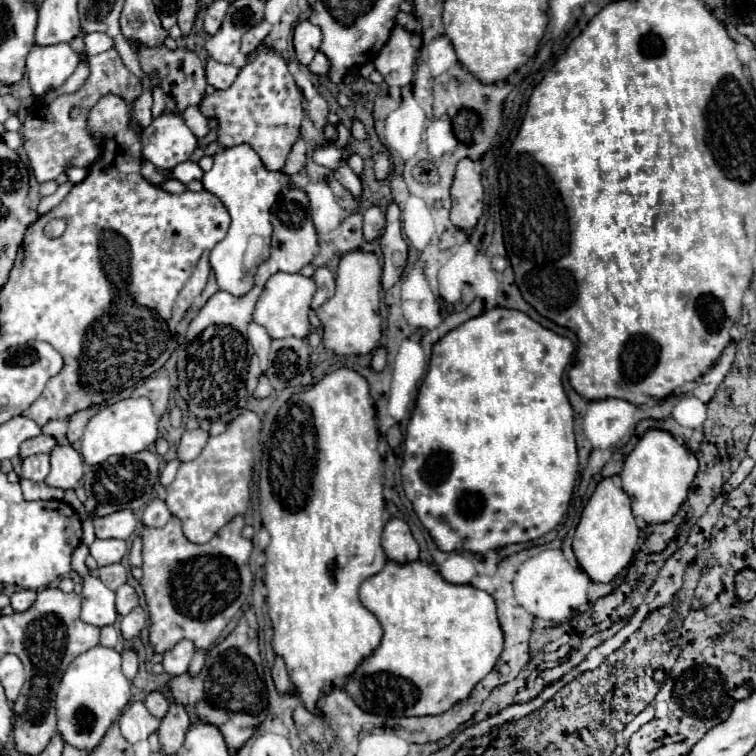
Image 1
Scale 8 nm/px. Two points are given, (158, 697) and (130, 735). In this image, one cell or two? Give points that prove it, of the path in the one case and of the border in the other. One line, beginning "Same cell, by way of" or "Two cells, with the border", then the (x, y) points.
Two cells, with the border (141, 699), (144, 701), (146, 708), (148, 708), (148, 710), (154, 716), (157, 716), (159, 719), (161, 719)

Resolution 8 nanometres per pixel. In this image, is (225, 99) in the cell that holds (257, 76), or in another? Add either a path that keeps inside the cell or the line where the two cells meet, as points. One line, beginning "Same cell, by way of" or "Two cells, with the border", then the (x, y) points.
Same cell, by way of (241, 83)

